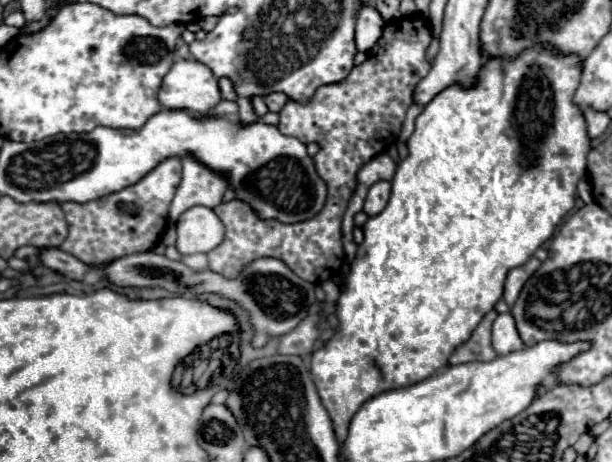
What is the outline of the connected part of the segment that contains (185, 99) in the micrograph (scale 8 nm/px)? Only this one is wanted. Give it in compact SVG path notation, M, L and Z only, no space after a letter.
M176 61L162 81L158 101L164 109L208 113L220 101L218 81L198 61Z

